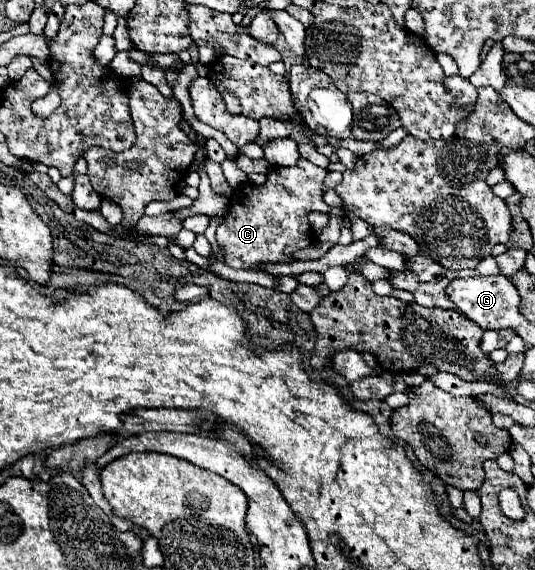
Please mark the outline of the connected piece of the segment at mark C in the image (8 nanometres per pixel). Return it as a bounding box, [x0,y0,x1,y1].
[217,158,331,270]

